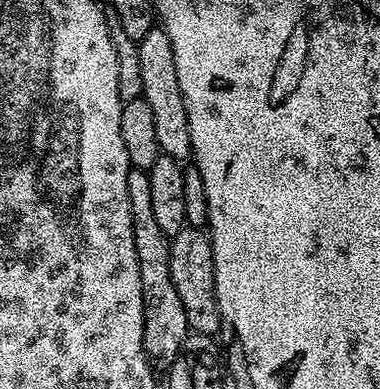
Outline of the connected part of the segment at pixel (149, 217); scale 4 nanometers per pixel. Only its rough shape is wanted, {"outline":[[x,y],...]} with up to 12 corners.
{"outline":[[127,173],[141,268],[143,347],[170,368],[189,327],[149,173]]}

